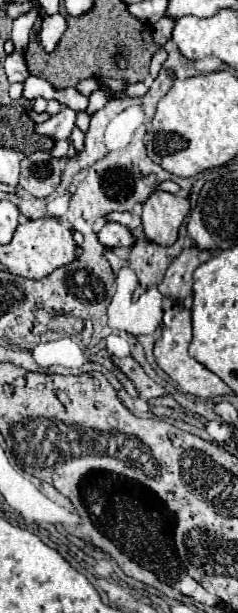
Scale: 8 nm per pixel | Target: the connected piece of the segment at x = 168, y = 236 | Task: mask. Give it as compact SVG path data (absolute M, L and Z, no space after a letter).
M157 189L143 203L143 215L141 215L143 233L151 243L169 247L175 243L179 227L187 215L189 215L187 197L177 197L173 193Z

